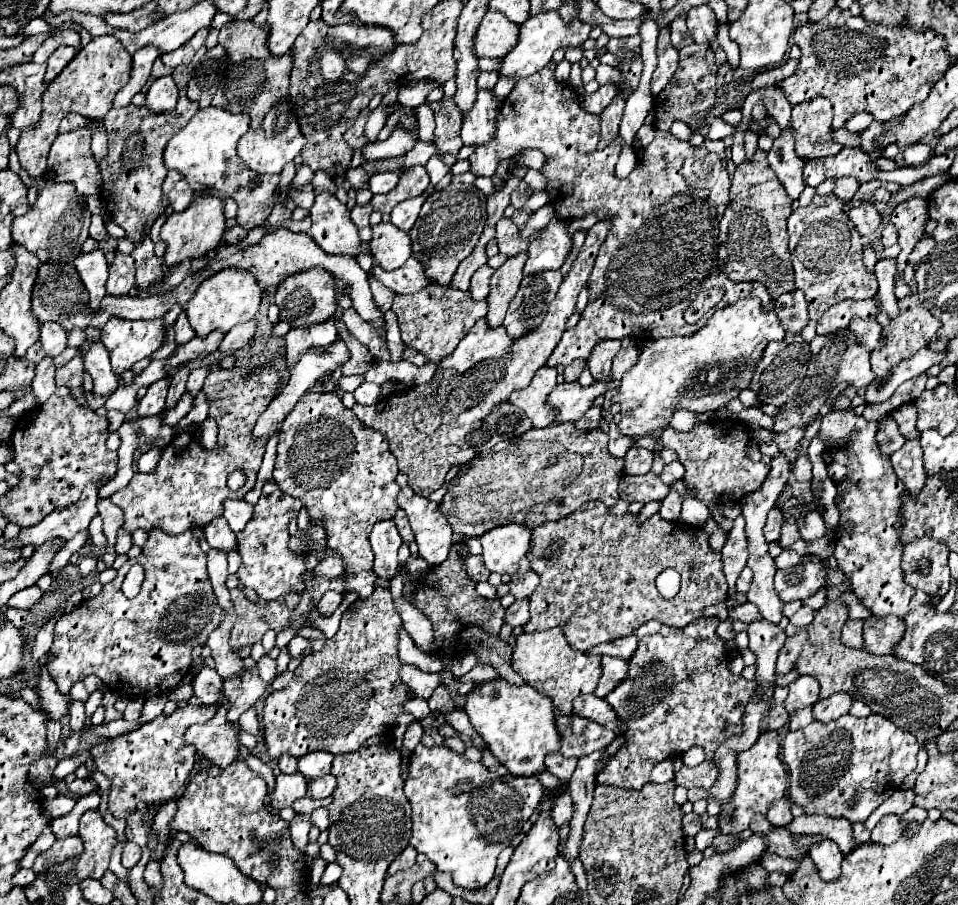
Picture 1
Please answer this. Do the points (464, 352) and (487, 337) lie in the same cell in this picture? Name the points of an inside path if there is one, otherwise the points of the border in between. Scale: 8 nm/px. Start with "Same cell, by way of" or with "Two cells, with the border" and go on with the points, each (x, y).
Same cell, by way of (477, 346)

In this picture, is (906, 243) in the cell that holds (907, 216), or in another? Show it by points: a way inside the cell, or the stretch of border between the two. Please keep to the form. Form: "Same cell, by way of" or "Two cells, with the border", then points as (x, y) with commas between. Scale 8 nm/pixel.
Same cell, by way of (909, 230)

